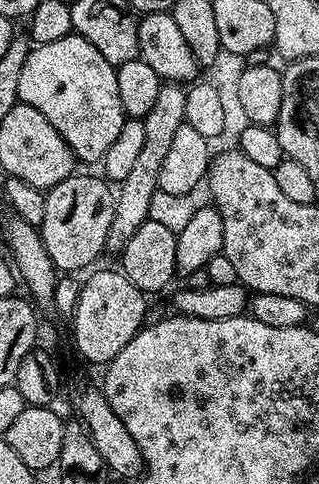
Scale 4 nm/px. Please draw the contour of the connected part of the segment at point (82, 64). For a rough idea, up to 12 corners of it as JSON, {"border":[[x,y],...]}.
{"border":[[72,32],[17,80],[80,163],[102,163],[125,115],[116,67]]}

